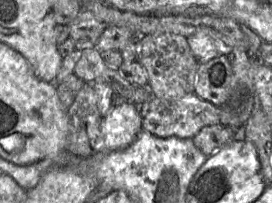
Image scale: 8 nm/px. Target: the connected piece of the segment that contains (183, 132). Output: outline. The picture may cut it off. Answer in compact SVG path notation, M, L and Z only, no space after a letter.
M197 94L177 99L164 99L153 95L139 106L142 116L142 129L158 137L193 138L203 127L208 125L221 125L220 107L200 98Z

